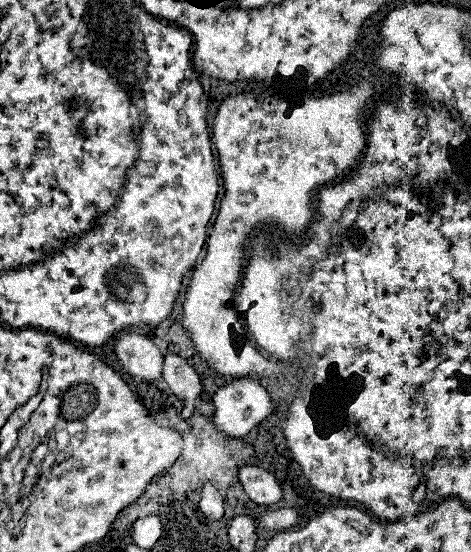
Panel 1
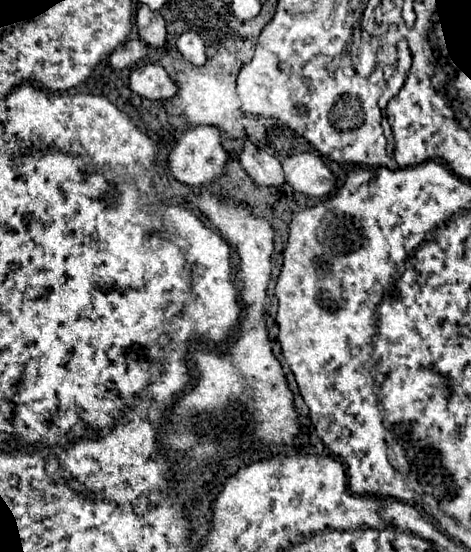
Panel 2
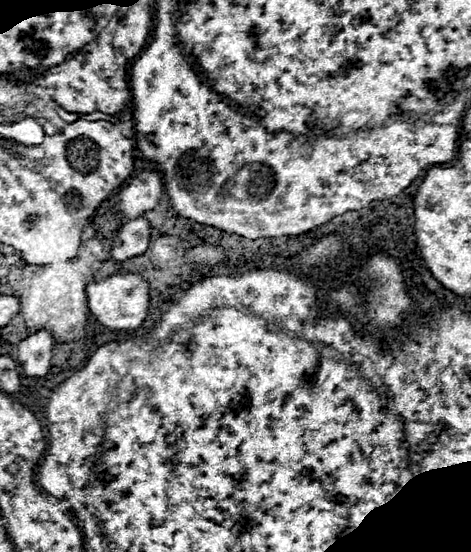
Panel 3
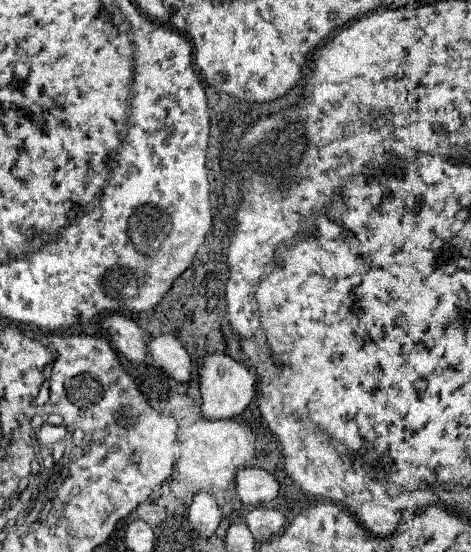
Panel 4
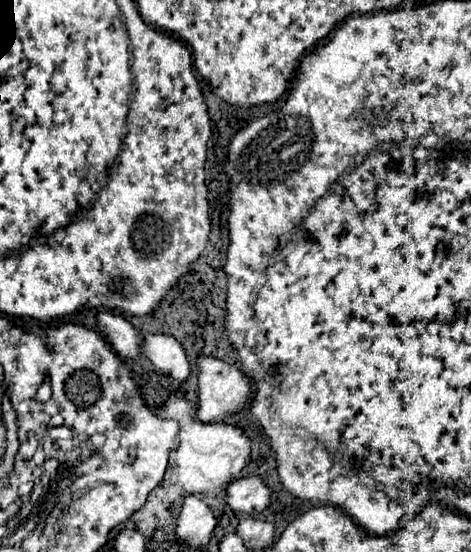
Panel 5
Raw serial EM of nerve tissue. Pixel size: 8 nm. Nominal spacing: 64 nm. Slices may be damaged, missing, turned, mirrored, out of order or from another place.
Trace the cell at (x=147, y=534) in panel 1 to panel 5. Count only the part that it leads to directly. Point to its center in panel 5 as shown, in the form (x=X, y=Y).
(x=131, y=544)

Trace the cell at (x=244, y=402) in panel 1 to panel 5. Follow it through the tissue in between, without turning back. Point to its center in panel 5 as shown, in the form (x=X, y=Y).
(x=225, y=392)

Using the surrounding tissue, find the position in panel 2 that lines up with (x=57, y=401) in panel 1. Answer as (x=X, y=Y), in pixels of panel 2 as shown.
(x=368, y=103)

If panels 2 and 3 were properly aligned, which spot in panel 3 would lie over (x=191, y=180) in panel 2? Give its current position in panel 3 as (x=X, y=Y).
(x=139, y=316)

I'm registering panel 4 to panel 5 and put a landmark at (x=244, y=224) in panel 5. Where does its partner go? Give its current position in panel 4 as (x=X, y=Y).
(x=242, y=217)

